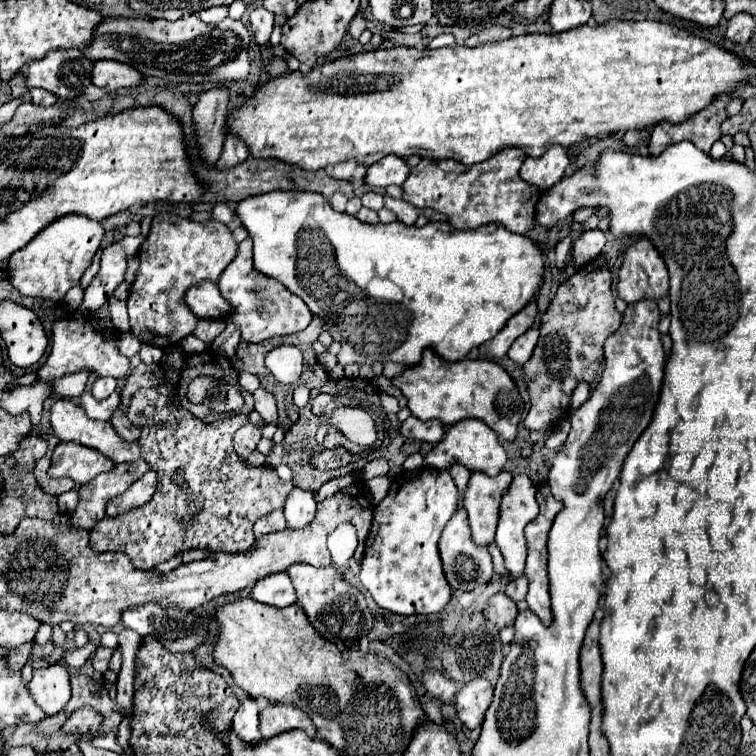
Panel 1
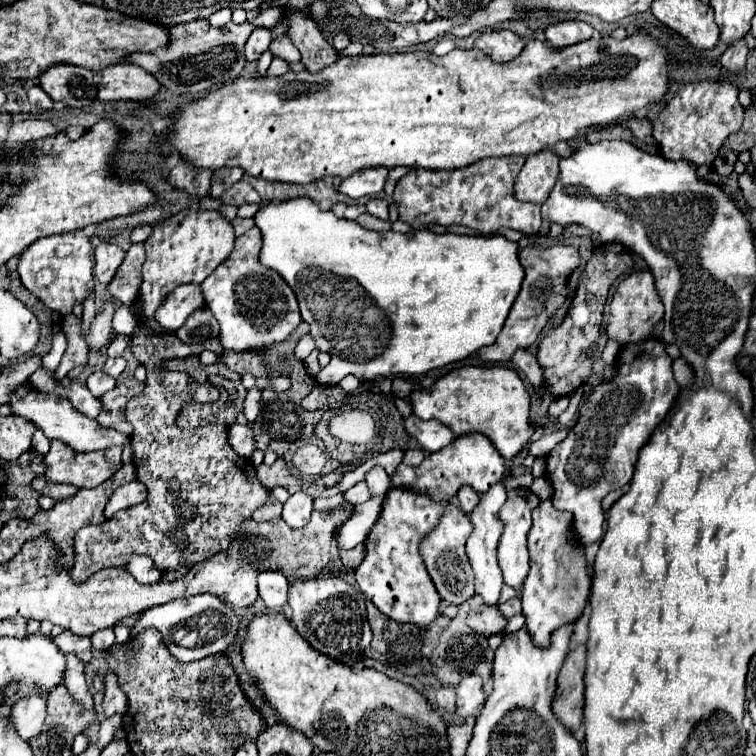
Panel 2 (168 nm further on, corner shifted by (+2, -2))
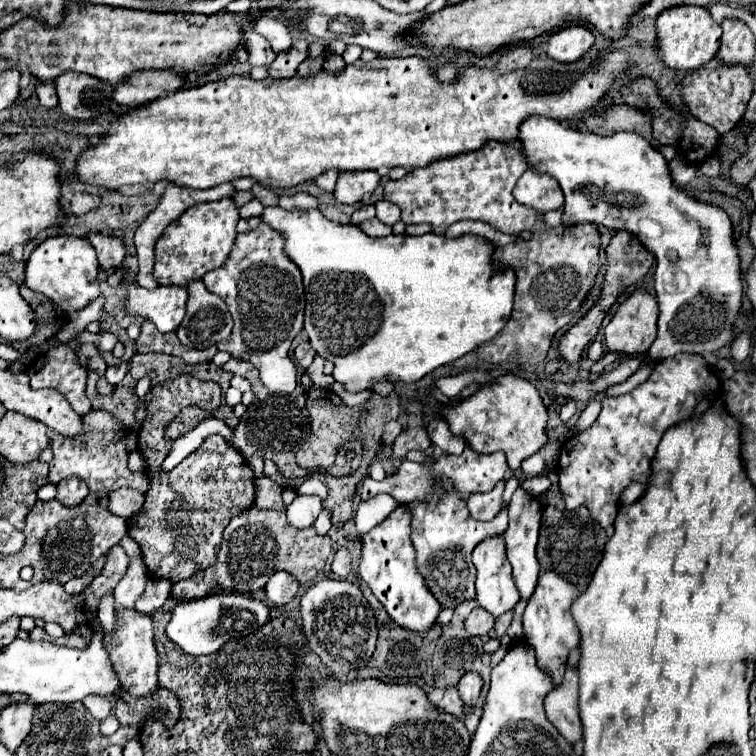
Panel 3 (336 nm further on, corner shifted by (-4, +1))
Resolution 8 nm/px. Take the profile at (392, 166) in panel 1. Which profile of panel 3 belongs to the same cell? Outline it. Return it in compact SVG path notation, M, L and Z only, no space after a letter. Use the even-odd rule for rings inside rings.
M339 172L333 196L339 204L357 204L377 188L379 180L377 172Z

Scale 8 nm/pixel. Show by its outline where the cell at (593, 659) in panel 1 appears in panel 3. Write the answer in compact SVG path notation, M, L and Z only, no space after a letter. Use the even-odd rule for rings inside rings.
M567 668L563 682L545 698L545 714L569 744L575 744L583 736L577 700L579 700L577 670Z

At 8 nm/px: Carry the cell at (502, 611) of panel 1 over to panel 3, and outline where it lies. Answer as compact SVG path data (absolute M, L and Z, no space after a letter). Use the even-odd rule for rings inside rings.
M473 608L473 612L469 614L469 620L465 620L465 630L471 636L487 636L493 624L495 620L493 616L489 616L489 612L485 612L483 608Z

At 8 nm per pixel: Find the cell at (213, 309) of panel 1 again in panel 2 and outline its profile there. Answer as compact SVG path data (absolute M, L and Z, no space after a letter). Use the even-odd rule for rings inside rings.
M187 283L167 295L163 307L159 307L159 313L155 313L155 319L165 331L177 331L187 321L187 317L201 307L205 307L201 287Z

